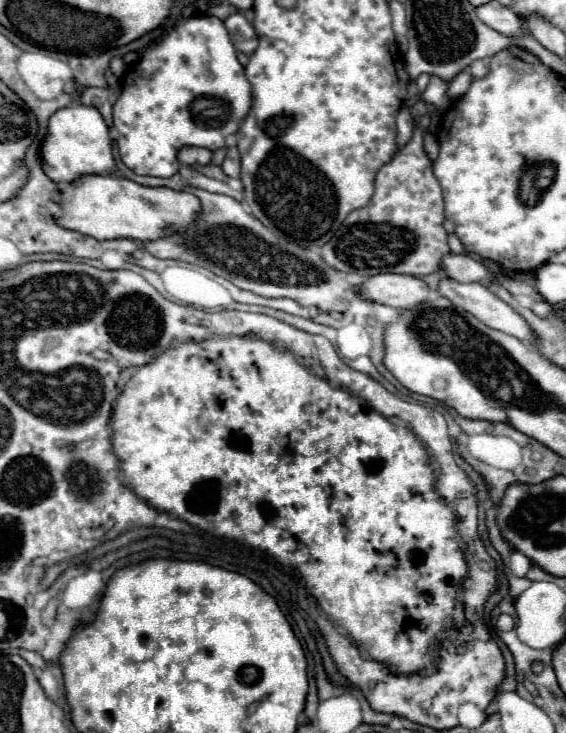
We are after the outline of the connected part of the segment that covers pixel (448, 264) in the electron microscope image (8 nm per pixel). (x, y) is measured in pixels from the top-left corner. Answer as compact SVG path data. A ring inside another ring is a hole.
M448 252L440 260L440 268L454 280L458 282L482 282L482 280L492 280L488 268L470 256L464 254L454 254Z

